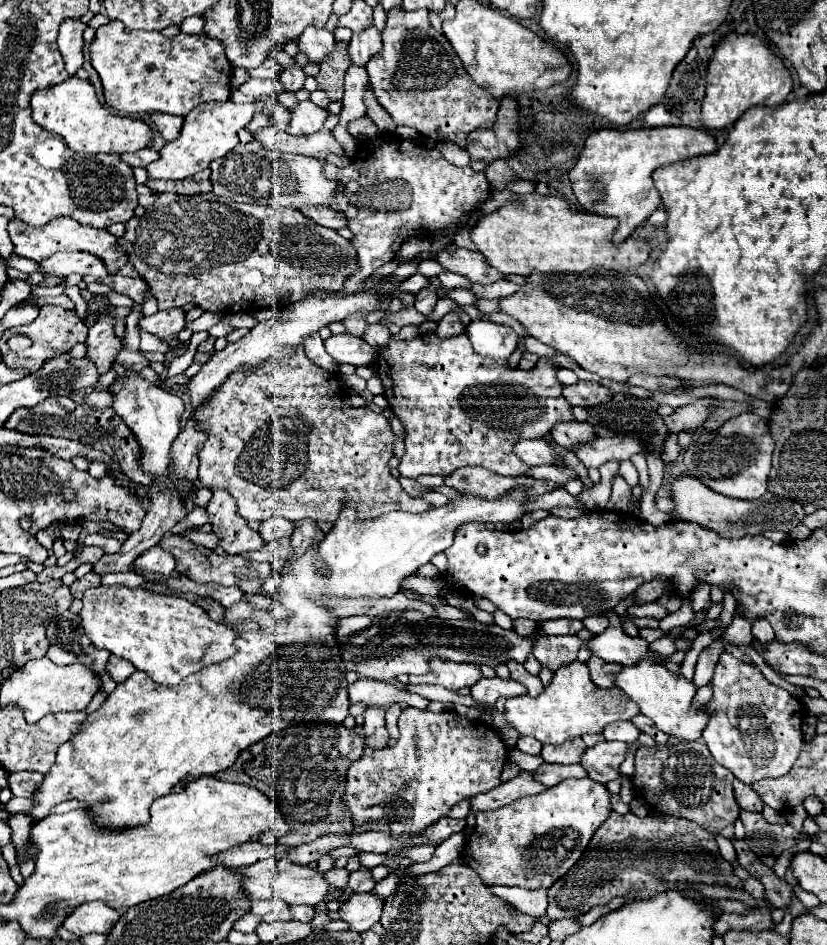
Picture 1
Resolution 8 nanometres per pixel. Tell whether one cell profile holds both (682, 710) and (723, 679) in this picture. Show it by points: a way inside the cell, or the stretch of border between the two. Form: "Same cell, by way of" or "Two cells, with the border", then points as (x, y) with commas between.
Two cells, with the border (702, 737), (704, 728), (706, 728), (706, 726), (708, 725), (708, 720), (711, 716), (711, 709), (709, 709), (708, 705)

